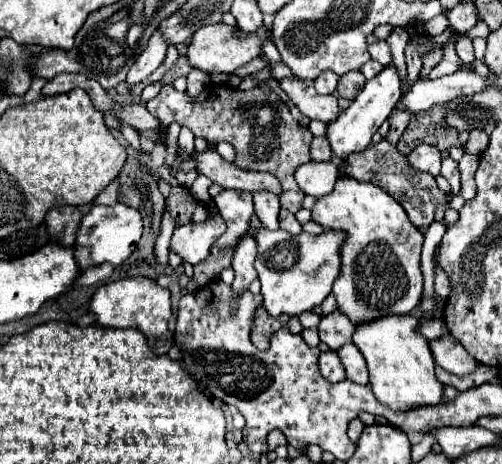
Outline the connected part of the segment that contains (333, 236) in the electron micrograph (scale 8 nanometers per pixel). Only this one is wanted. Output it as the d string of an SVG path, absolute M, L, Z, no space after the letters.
M264 228L258 230L254 238L258 246L254 268L258 270L264 308L268 310L268 314L298 316L324 302L340 270L340 242L344 240L344 234L330 230L322 232L320 236L312 236L308 232L292 236L280 228L278 230Z

